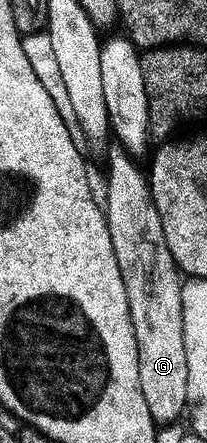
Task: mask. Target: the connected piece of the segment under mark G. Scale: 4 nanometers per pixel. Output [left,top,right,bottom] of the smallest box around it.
[104,145,188,425]

